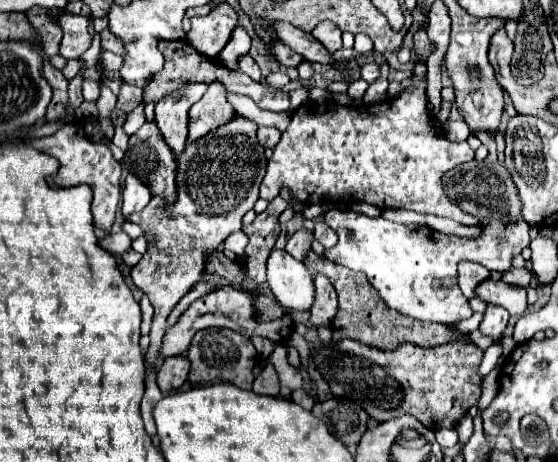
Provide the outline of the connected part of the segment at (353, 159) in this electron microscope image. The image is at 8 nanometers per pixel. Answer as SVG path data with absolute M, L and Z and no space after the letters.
M426 83L410 85L400 97L384 103L306 103L292 113L290 125L274 147L260 197L272 201L286 187L296 201L306 205L342 203L346 197L378 209L412 209L478 225L478 219L450 203L440 187L444 173L472 159L474 151L468 143L454 143L438 131L428 111Z

